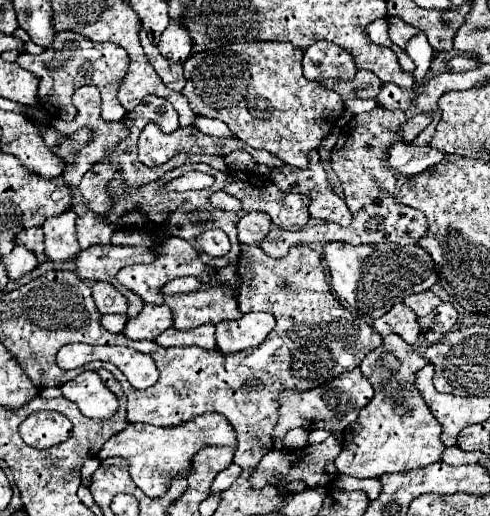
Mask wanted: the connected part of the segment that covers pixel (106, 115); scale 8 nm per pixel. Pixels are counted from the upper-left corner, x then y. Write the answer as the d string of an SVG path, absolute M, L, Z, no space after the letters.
M57 33L51 47L47 47L41 55L21 53L17 57L17 65L31 71L39 79L39 93L37 105L43 107L49 115L63 117L71 121L75 117L71 97L77 87L81 85L95 85L101 91L101 119L103 121L121 121L127 113L117 99L117 85L127 73L129 57L123 47L115 43L89 43L85 41L83 47L67 49L67 33Z

